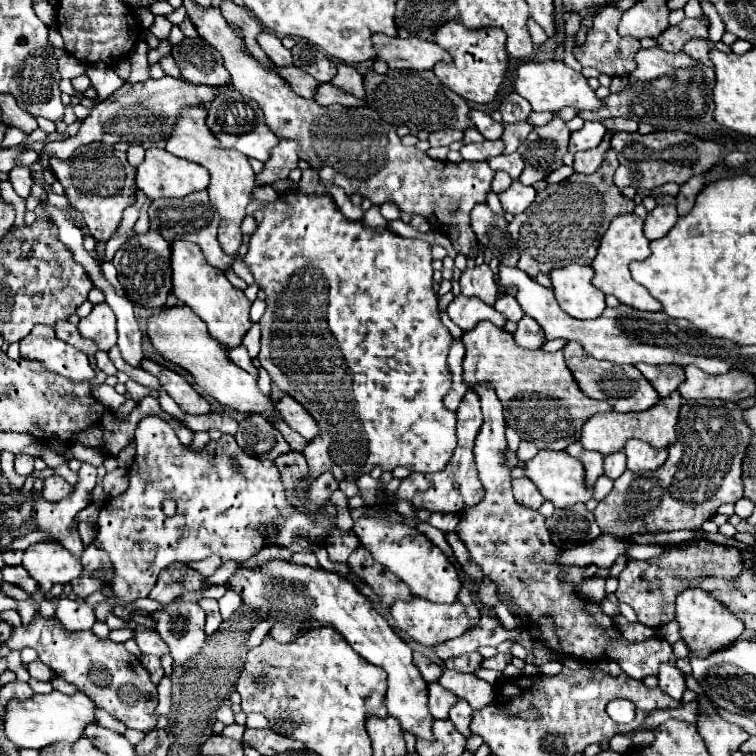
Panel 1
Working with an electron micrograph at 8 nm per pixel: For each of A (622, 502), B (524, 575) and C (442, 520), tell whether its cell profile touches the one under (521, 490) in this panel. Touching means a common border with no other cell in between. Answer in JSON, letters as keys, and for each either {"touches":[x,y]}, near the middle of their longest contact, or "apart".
{"A":"apart","B":{"touches":[518,501]},"C":"apart"}

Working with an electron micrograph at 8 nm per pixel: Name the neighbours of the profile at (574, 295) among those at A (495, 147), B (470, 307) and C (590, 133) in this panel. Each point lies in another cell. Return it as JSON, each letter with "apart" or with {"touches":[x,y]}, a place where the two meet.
{"A":"apart","B":"apart","C":"apart"}

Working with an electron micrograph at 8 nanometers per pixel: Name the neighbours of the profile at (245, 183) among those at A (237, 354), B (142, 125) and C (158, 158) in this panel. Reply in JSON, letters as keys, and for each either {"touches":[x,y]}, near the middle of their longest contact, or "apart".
{"A":"apart","B":{"touches":[178,118]},"C":{"touches":[191,161]}}

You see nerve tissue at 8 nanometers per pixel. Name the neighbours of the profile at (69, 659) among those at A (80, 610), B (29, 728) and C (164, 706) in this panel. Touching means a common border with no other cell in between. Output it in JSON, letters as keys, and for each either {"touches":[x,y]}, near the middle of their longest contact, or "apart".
{"A":{"touches":[69,629]},"B":{"touches":[88,697]},"C":{"touches":[157,699]}}

